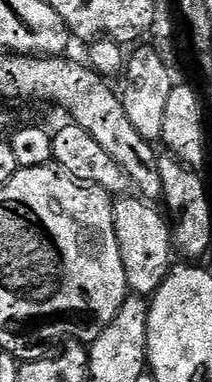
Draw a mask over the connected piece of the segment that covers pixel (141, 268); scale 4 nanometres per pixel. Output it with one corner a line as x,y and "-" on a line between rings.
118,197
113,200
114,204
114,224
116,225
116,241
120,245
120,257
124,261
124,269
126,270
126,282
131,292
137,293
142,297
153,296
158,286
163,283
166,276
170,274
172,266
172,239
168,234
168,227
162,224
162,219
158,216
158,211
153,207
153,202
147,201
145,198
138,199
122,199
126,197

